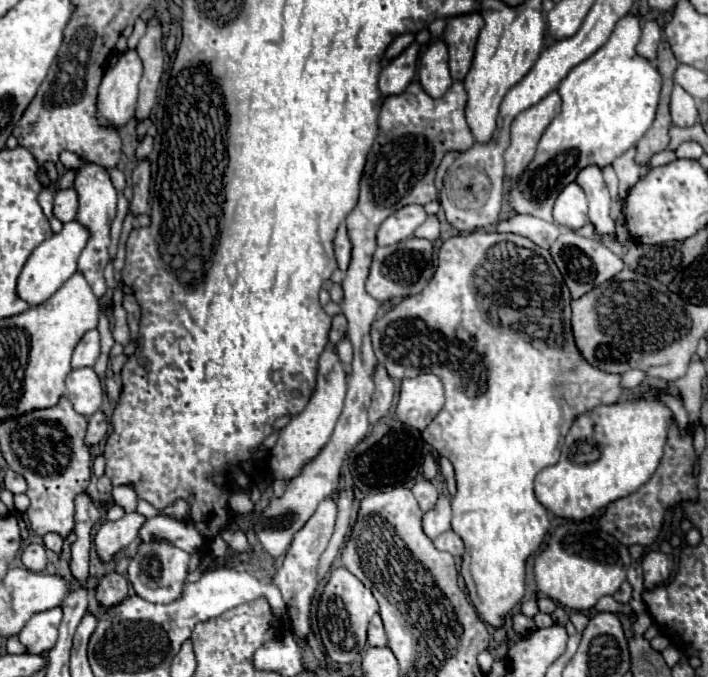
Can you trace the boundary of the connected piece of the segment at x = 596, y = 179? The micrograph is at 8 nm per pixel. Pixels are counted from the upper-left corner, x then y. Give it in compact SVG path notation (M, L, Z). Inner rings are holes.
M586 166L578 172L576 184L584 190L590 210L588 218L596 226L598 232L614 234L614 220L610 218L610 194L602 178L602 170L598 166Z

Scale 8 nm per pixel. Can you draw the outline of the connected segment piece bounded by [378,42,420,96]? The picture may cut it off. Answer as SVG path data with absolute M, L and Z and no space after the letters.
M412 42L398 58L394 58L382 70L378 86L384 96L398 94L412 82L412 78L416 74L416 64L418 64L418 50L420 50L420 44Z

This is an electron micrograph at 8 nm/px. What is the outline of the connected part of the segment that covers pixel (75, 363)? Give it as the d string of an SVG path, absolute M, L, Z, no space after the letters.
M90 330L82 336L78 342L74 356L72 356L72 368L84 368L84 366L94 366L100 356L100 334L98 330Z

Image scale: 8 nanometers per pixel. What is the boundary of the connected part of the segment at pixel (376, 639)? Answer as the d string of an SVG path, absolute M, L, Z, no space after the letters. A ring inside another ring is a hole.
M378 614L370 620L370 626L368 626L368 644L370 646L386 646L388 644L386 634L384 634L384 624L382 624Z

